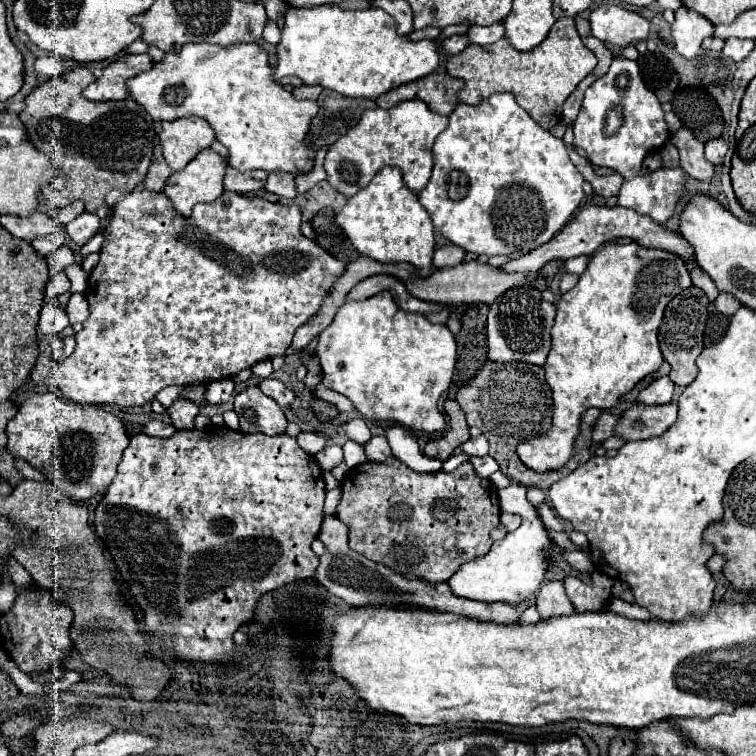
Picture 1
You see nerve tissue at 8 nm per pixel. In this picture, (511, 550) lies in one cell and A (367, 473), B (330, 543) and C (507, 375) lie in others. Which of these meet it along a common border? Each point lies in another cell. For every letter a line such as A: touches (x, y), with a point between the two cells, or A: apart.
A: touches (459, 566)
B: touches (477, 600)
C: touches (520, 484)

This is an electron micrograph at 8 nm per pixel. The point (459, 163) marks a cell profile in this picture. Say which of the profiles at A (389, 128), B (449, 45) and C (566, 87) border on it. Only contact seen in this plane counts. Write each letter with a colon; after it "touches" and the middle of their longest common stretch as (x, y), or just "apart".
A: touches (432, 154)
B: apart
C: touches (516, 102)

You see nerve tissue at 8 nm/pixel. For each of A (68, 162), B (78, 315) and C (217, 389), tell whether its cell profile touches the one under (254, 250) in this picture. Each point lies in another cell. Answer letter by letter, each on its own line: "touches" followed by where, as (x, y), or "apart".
A: touches (109, 216)
B: touches (88, 308)
C: touches (219, 378)

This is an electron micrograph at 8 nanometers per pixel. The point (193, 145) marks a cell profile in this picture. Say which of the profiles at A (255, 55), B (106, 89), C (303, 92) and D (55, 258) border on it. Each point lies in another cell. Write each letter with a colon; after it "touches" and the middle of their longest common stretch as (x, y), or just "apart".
A: touches (196, 116)
B: apart
C: apart
D: apart

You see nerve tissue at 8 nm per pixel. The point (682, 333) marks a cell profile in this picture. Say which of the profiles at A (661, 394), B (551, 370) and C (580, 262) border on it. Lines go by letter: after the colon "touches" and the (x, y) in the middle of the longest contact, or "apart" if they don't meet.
A: touches (671, 381)
B: touches (662, 319)
C: apart

